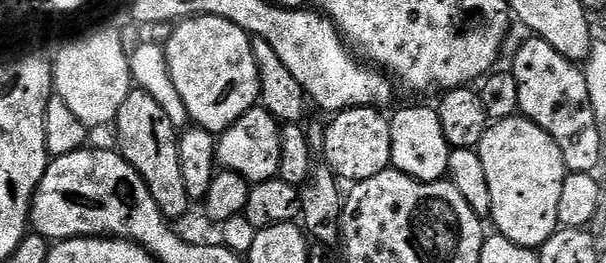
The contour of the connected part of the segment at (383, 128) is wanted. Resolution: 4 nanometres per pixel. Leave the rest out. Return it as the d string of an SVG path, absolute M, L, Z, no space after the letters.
M349 108L336 113L325 128L324 163L338 181L358 184L367 178L375 178L383 169L392 165L391 130L384 111L372 108Z

